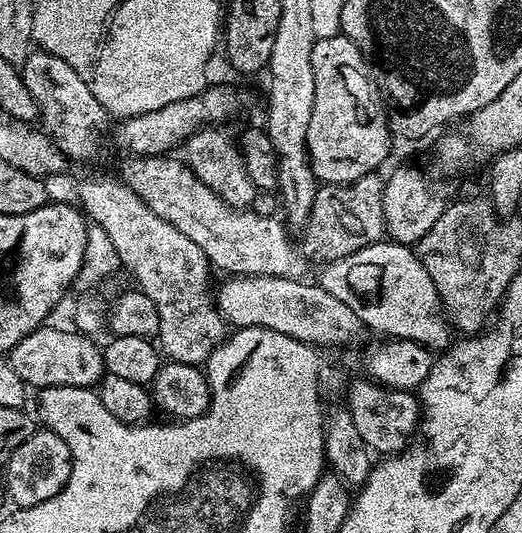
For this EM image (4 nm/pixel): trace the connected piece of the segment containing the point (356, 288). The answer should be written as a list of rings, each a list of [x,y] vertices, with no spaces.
[[[383,238],[344,258],[323,263],[321,268],[322,273],[316,276],[316,283],[328,290],[332,298],[340,298],[340,302],[344,302],[344,306],[348,306],[348,310],[352,310],[352,314],[356,314],[367,329],[372,328],[380,335],[390,336],[386,338],[398,342],[421,344],[427,350],[445,350],[450,347],[452,328],[443,313],[442,301],[438,298],[438,291],[424,262],[420,262],[417,251],[411,245],[397,244],[395,240]]]

